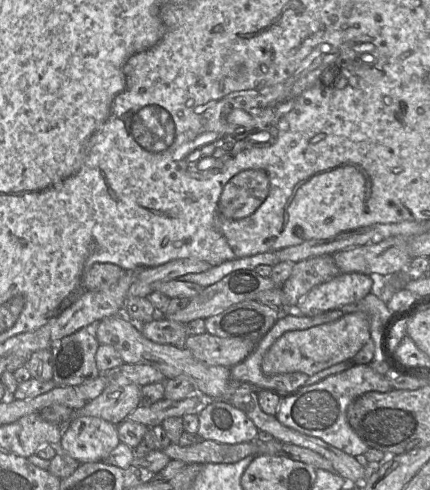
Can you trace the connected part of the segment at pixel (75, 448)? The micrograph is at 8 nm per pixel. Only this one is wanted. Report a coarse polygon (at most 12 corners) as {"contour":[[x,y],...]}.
{"contour":[[72,417],[59,451],[79,463],[104,461],[120,443],[116,425]]}

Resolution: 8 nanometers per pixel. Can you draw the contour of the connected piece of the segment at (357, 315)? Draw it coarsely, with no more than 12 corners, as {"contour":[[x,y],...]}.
{"contour":[[369,316],[284,333],[263,356],[266,375],[310,377],[353,358]]}

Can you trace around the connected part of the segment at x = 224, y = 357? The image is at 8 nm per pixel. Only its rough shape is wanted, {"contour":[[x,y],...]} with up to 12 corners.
{"contour":[[205,332],[183,347],[207,365],[232,368],[252,353],[251,340]]}

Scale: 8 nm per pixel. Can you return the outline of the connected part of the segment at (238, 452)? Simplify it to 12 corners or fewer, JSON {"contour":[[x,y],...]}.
{"contour":[[256,441],[171,443],[162,452],[185,464],[236,463],[259,454]]}

